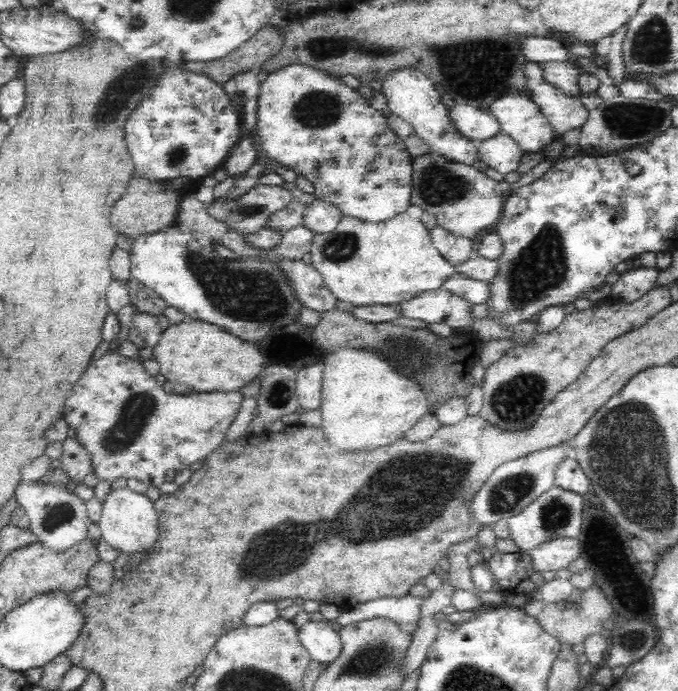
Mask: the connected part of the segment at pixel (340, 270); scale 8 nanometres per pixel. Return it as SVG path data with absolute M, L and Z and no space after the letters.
M416 204L386 220L368 222L358 216L342 216L334 232L314 234L310 258L324 286L336 300L354 306L394 306L422 292L440 290L452 276L450 264L432 244L430 230L422 222L424 210Z

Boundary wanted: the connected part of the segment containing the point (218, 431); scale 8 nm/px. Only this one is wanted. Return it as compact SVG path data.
M120 350L106 352L100 360L94 360L88 370L82 374L82 380L72 388L72 392L66 398L64 408L64 422L70 424L70 428L76 430L78 442L86 446L86 450L92 454L96 476L108 482L114 482L116 478L124 476L138 478L146 482L148 486L160 488L164 482L174 482L174 476L182 470L186 470L190 464L202 460L208 456L214 448L218 448L226 440L226 432L230 424L236 420L242 400L246 398L242 390L218 390L218 392L196 392L178 396L168 394L164 388L156 382L154 376L150 376L144 366L144 360L140 358L126 358L120 354Z

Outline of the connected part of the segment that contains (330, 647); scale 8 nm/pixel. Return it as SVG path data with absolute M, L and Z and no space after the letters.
M308 622L300 628L300 642L312 660L332 664L340 658L344 646L340 634L332 628L332 622Z

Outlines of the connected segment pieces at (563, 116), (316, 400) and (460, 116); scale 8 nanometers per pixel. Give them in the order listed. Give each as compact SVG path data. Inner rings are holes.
M540 82L532 92L530 100L544 114L546 122L556 134L564 134L574 128L582 128L588 120L588 110L582 106L582 100L568 98L558 86L550 82Z
M314 362L296 372L296 388L300 398L300 408L318 410L322 404L322 386L324 386L324 362Z
M452 106L448 108L448 118L454 128L470 142L478 144L500 132L500 124L490 110L478 110L474 106Z

